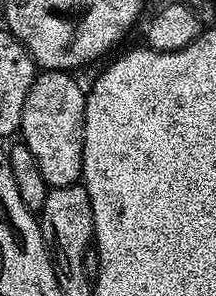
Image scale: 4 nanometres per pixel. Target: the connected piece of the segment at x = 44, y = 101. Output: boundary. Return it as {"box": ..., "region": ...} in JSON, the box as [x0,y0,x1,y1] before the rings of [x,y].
{"box":[21,69,87,189],"region":[[[44,69],[36,72],[35,82],[25,95],[21,115],[21,141],[33,151],[37,167],[48,187],[56,189],[76,184],[83,176],[83,124],[87,93],[74,81],[70,72]]]}

